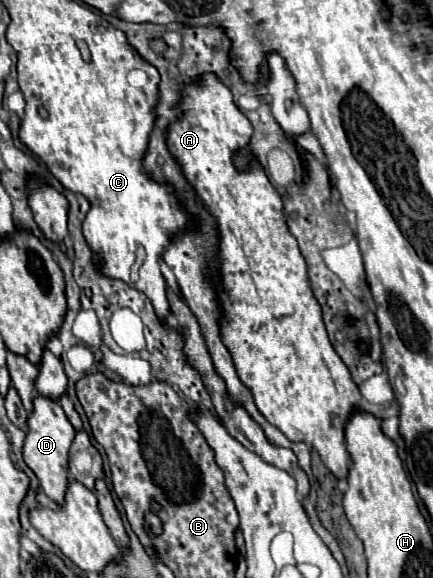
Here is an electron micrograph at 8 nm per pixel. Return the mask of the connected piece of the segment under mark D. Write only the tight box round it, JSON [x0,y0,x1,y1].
[23,395,75,503]

